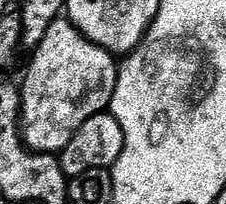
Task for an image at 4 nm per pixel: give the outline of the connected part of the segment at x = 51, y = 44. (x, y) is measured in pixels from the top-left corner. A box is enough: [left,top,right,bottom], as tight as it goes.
[21,16,119,132]

